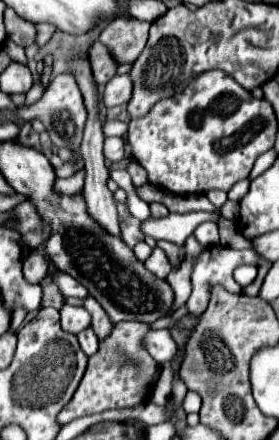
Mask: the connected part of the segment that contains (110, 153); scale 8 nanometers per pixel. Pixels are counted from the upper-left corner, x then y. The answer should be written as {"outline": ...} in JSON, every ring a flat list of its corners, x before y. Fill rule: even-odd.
{"outline":[[107,137,105,139,105,159,109,161,119,161,125,157,125,141,123,137]]}

